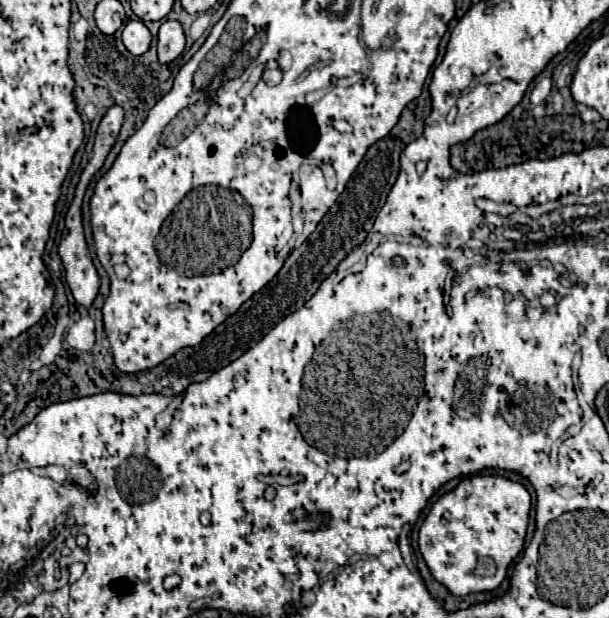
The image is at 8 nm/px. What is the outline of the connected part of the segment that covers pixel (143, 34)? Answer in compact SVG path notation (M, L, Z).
M141 20L127 22L123 28L123 44L133 56L141 56L149 50L151 32L147 30L147 26Z

